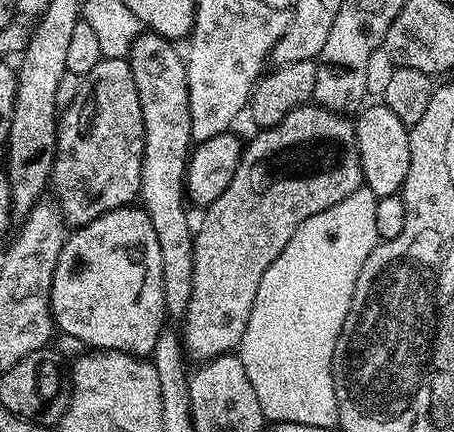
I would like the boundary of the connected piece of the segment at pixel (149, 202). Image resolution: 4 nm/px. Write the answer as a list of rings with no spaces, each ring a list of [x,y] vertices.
[[[146,30],[130,47],[129,62],[140,94],[140,114],[144,114],[144,158],[140,174],[140,206],[152,218],[152,230],[160,238],[160,258],[164,261],[164,302],[171,317],[185,317],[192,298],[194,277],[194,234],[186,217],[186,165],[192,151],[192,114],[188,106],[186,62],[175,45]]]

